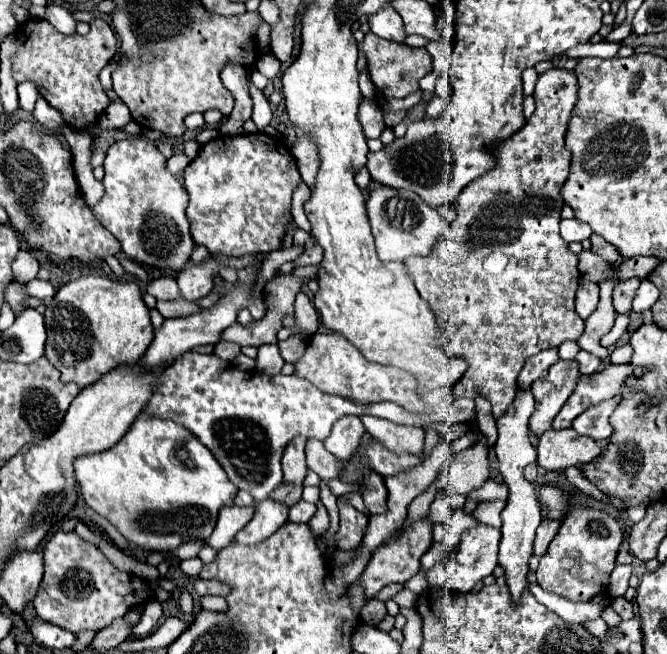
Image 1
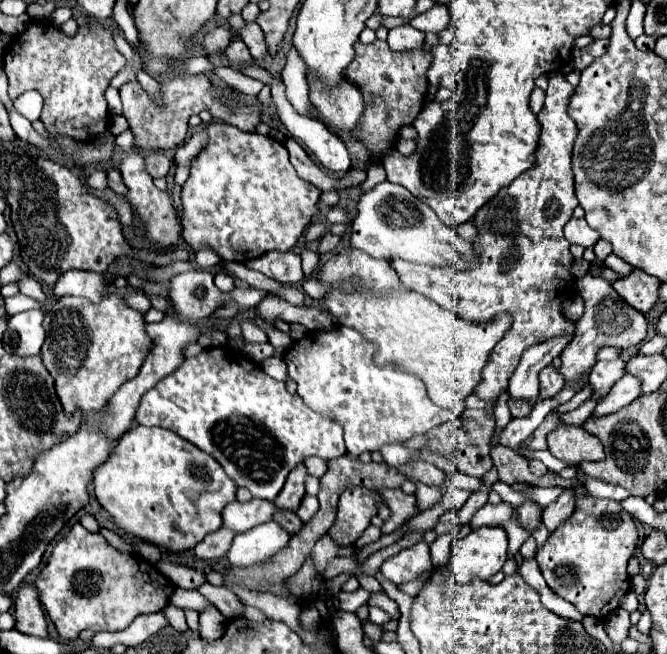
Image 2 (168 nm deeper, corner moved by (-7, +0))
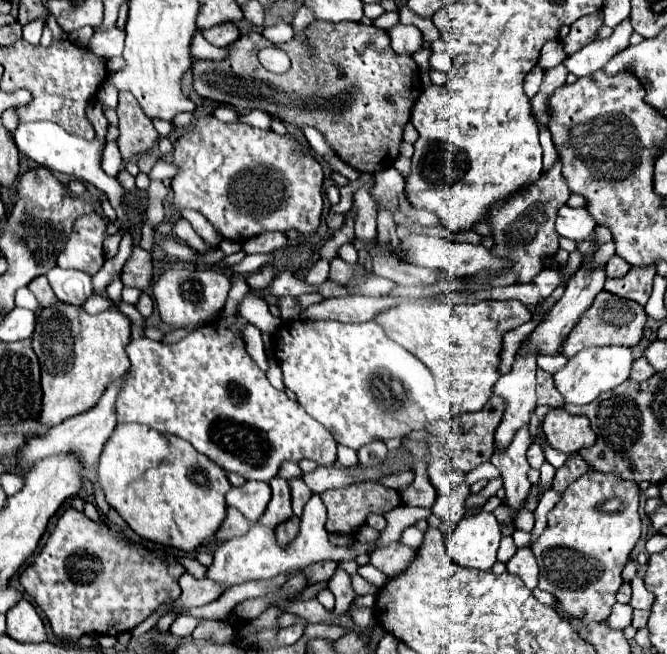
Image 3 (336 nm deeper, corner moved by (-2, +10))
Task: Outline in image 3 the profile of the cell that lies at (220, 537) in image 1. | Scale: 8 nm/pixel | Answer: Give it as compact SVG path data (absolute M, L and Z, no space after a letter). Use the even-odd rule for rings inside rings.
M246 482L232 488L226 494L226 502L228 506L238 508L248 520L256 522L270 502L270 486L266 482Z

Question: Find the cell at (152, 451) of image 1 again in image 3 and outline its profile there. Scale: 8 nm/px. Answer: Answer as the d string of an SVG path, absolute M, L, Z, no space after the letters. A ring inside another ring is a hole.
M118 424L104 444L98 478L106 502L144 540L184 552L212 538L226 518L226 492L232 488L226 472L210 458L192 450L172 434L160 434L146 424Z

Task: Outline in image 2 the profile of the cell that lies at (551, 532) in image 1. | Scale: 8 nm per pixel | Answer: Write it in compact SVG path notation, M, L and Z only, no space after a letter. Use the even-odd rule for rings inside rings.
M567 488L553 504L549 504L543 512L543 524L547 526L549 532L557 530L573 512L573 506L575 506L575 498L573 498L573 492L571 488Z

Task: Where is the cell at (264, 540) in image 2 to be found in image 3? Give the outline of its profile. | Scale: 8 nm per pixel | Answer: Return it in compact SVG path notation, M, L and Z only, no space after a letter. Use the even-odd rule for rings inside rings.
M313 494L303 509L299 535L288 548L280 548L276 542L276 536L270 528L254 524L248 534L222 542L214 552L214 562L208 568L206 578L222 584L222 588L230 588L234 584L242 584L248 580L262 580L272 578L276 574L288 572L288 570L302 570L308 564L320 562L320 560L352 560L356 554L366 554L372 544L358 544L356 550L338 548L328 542L328 532L324 528L326 522L326 508L318 494ZM318 524L318 526L316 526Z

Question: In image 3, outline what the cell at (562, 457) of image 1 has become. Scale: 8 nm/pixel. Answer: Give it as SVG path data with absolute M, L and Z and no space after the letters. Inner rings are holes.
M564 408L550 410L544 418L544 432L552 448L574 454L580 448L592 446L596 442L596 434L590 428L590 420L586 416L572 416Z

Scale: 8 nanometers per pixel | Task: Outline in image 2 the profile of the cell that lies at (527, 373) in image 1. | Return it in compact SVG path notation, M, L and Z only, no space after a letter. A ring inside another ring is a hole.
M549 364L547 368L543 368L541 372L539 372L539 382L541 382L541 398L547 398L547 396L553 396L553 394L557 394L561 388L563 388L563 384L565 384L565 380L561 378L561 374L553 368L553 364Z

